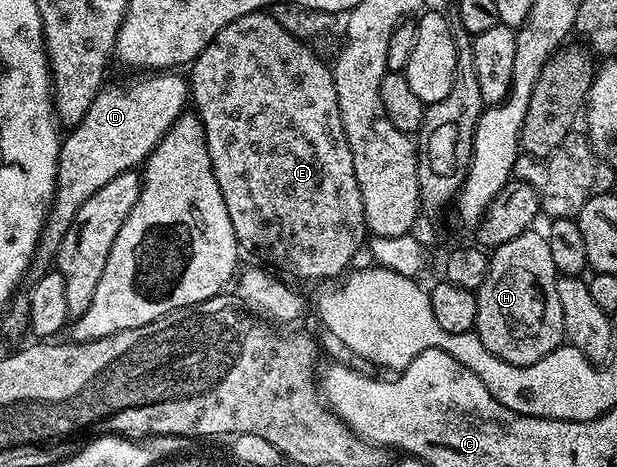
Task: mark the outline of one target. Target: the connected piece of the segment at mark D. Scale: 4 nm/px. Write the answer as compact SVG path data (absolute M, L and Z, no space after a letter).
M142 71L131 81L122 81L119 85L103 84L102 90L92 99L84 119L80 119L78 125L69 130L70 134L62 137L62 146L58 156L58 187L54 190L54 199L48 206L46 221L42 224L42 234L38 240L38 247L34 251L33 268L38 271L46 271L55 264L58 256L58 248L68 231L68 227L74 222L76 211L84 203L84 199L92 199L108 179L116 179L116 175L137 170L145 162L146 158L164 139L168 127L176 123L180 114L187 112L188 102L191 100L190 87L185 76L181 77L178 71Z

